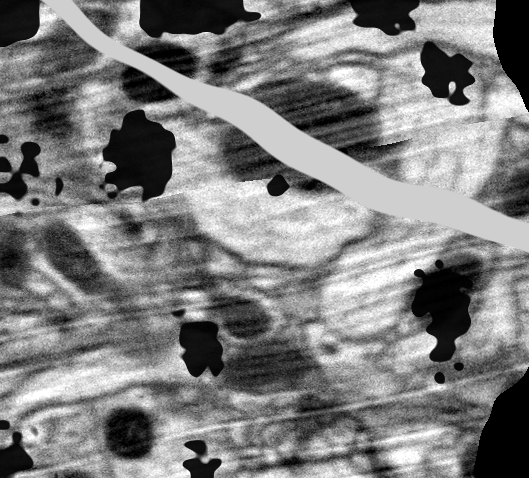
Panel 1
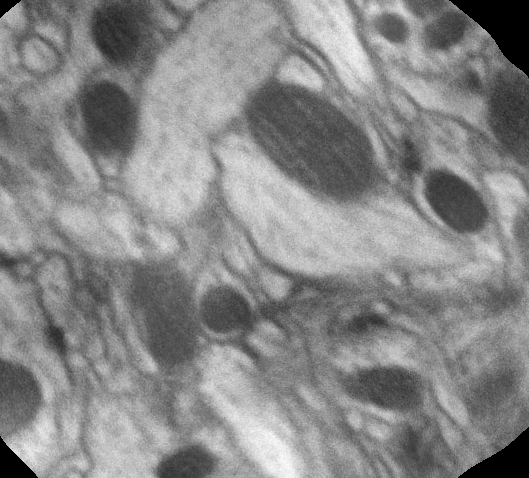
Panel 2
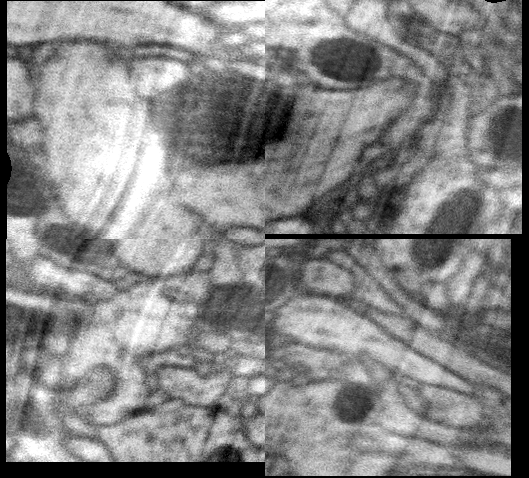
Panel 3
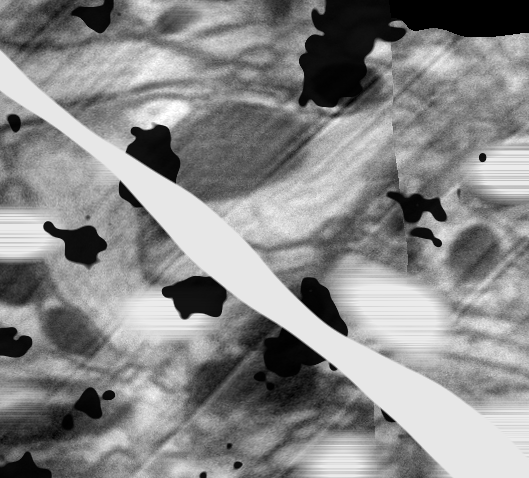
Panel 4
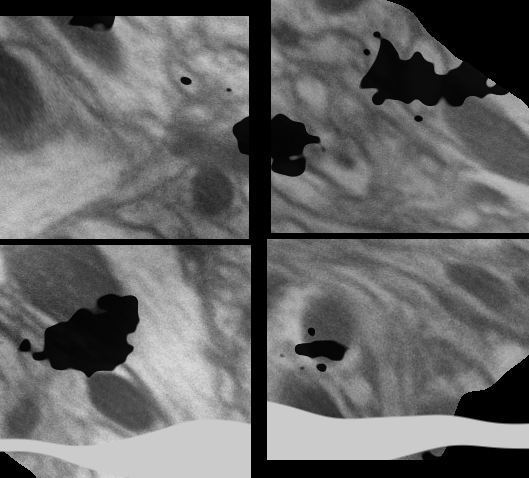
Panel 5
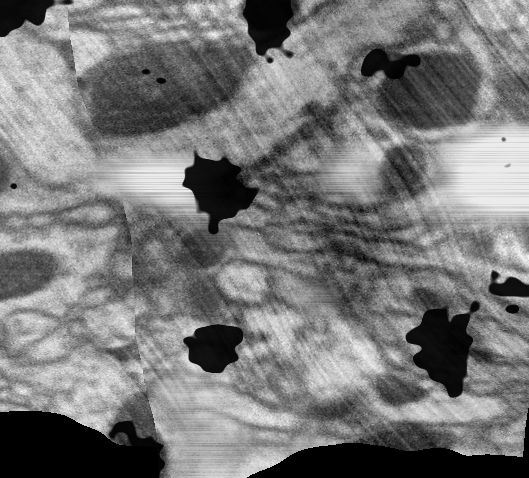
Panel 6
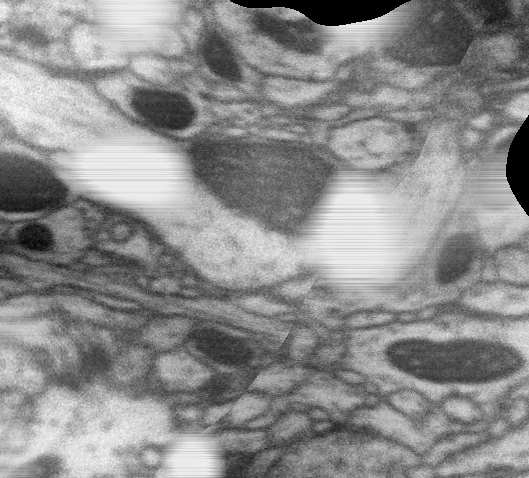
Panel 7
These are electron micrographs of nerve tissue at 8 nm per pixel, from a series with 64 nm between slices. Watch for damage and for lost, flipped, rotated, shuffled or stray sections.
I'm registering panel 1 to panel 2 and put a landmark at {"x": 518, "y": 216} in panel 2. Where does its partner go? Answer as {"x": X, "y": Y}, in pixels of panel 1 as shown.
{"x": 115, "y": 24}

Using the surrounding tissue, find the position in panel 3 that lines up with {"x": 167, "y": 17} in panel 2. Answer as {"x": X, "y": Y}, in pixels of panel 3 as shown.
{"x": 25, "y": 138}

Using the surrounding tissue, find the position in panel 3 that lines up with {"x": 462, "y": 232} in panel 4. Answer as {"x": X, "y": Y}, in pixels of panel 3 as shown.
{"x": 455, "y": 192}

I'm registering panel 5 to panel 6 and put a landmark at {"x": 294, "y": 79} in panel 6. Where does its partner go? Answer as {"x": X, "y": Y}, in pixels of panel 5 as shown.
{"x": 184, "y": 368}

